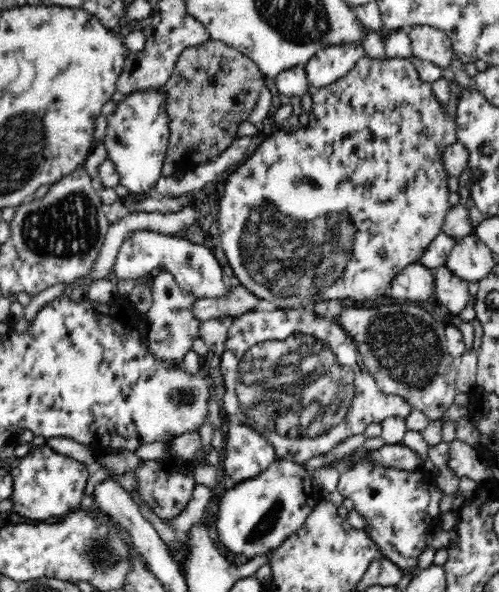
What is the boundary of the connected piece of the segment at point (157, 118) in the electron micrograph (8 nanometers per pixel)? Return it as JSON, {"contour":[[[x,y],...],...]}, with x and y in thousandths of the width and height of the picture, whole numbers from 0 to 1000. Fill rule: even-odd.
{"contour":[[[327,154],[265,155],[255,167],[232,177],[228,193],[218,193],[208,226],[214,265],[228,274],[238,294],[238,321],[251,331],[311,331],[313,311],[329,270],[337,270],[339,220],[329,181]]]}

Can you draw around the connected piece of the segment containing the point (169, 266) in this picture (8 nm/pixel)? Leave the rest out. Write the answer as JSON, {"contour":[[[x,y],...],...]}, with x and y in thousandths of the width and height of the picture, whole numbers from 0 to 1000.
{"contour":[[[277,389],[265,392],[257,402],[246,405],[230,444],[226,446],[226,465],[234,476],[281,478],[301,471],[309,453],[329,449],[351,478],[377,497],[399,507],[417,503],[453,503],[459,486],[445,475],[445,451],[433,432],[407,416],[373,402],[347,400],[343,395],[323,395],[309,389]]]}

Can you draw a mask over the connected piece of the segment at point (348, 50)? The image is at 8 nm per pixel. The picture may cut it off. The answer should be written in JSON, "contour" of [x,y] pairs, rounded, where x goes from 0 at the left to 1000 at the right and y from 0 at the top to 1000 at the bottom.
{"contour":[[[723,74],[649,78],[609,111],[615,137],[625,150],[673,139],[733,95]]]}

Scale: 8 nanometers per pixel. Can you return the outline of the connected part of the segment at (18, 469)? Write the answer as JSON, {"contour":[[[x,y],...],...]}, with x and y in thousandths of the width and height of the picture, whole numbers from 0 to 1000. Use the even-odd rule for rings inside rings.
{"contour":[[[90,747],[84,753],[70,753],[56,769],[12,774],[4,782],[12,782],[8,794],[28,816],[16,845],[24,848],[20,867],[34,880],[68,885],[116,882],[162,861],[178,811],[178,791],[164,780],[118,767]]]}

